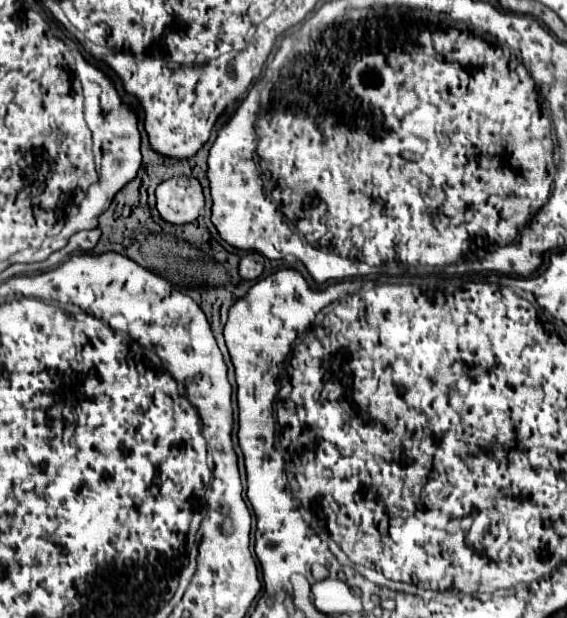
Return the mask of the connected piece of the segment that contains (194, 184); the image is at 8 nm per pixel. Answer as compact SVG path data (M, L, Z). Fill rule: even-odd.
M177 176L157 188L157 210L171 224L195 222L205 206L203 188L197 178Z

